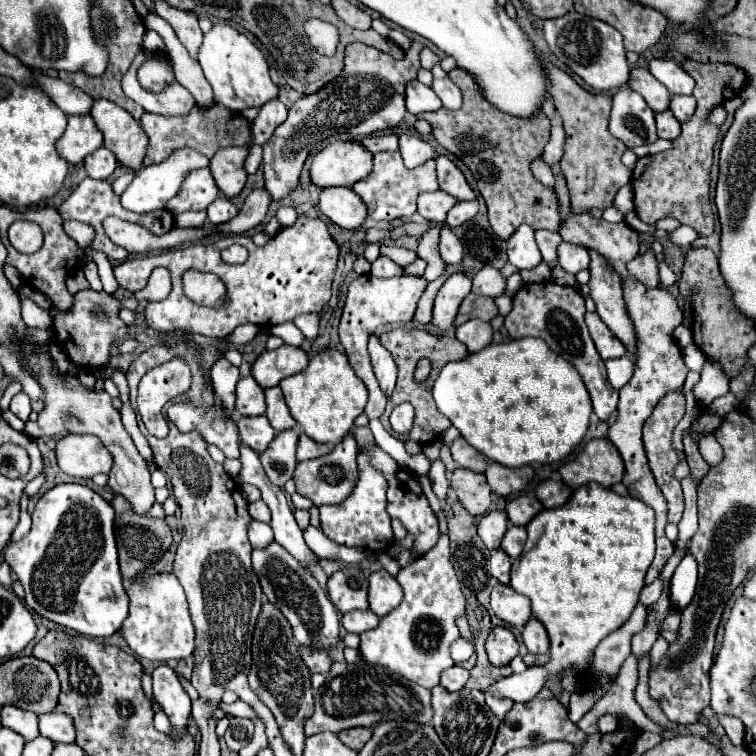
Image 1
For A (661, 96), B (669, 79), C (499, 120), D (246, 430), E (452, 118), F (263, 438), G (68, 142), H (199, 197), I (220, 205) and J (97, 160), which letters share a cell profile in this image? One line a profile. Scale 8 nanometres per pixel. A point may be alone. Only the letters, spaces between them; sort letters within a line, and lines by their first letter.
A
B
C E
D F
G
H
I
J

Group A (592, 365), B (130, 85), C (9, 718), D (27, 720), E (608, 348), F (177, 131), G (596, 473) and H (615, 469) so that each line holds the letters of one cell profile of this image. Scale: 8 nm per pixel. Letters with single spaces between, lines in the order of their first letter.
A
B
C D
E
F
G H

